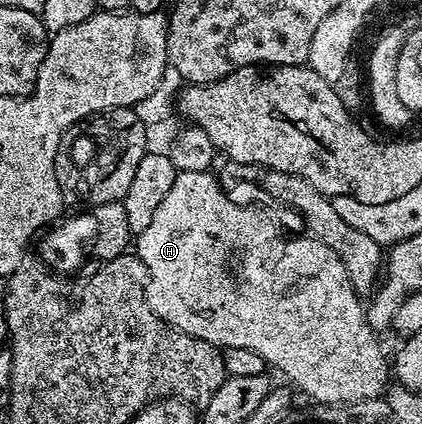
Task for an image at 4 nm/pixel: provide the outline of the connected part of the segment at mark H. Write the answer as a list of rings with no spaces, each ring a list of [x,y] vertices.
[[[209,172],[177,173],[175,184],[171,184],[171,192],[167,192],[167,197],[159,204],[151,224],[147,224],[147,229],[142,234],[136,235],[135,253],[143,260],[149,273],[145,283],[145,295],[150,308],[164,322],[170,322],[176,330],[201,338],[215,347],[251,348],[251,352],[259,352],[266,364],[270,367],[278,366],[307,397],[314,398],[314,403],[322,406],[342,406],[344,402],[362,402],[382,397],[391,382],[391,366],[387,358],[385,362],[385,354],[377,343],[378,331],[369,326],[366,307],[347,276],[347,268],[343,268],[343,260],[339,260],[339,256],[335,256],[335,252],[318,238],[281,238],[276,224],[263,211],[256,210],[253,206],[240,206],[235,199],[228,198],[211,175]]]

